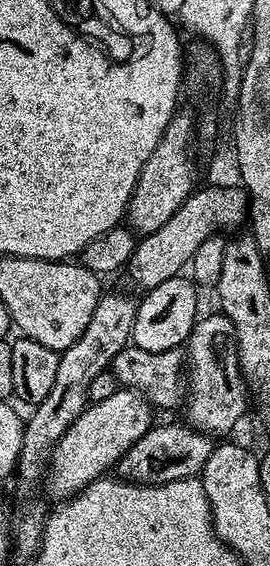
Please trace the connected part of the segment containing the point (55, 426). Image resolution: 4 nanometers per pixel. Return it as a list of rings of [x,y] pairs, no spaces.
[[[103,293],[96,304],[96,312],[92,312],[92,320],[88,320],[88,328],[67,350],[61,351],[56,368],[56,381],[48,391],[48,396],[33,407],[34,415],[25,419],[22,427],[22,447],[18,453],[16,479],[24,489],[30,490],[46,477],[46,467],[50,465],[50,454],[54,445],[68,432],[68,428],[84,412],[90,402],[88,388],[92,379],[100,376],[100,372],[110,370],[114,357],[128,345],[134,337],[134,321],[138,311],[138,302],[126,294]]]

